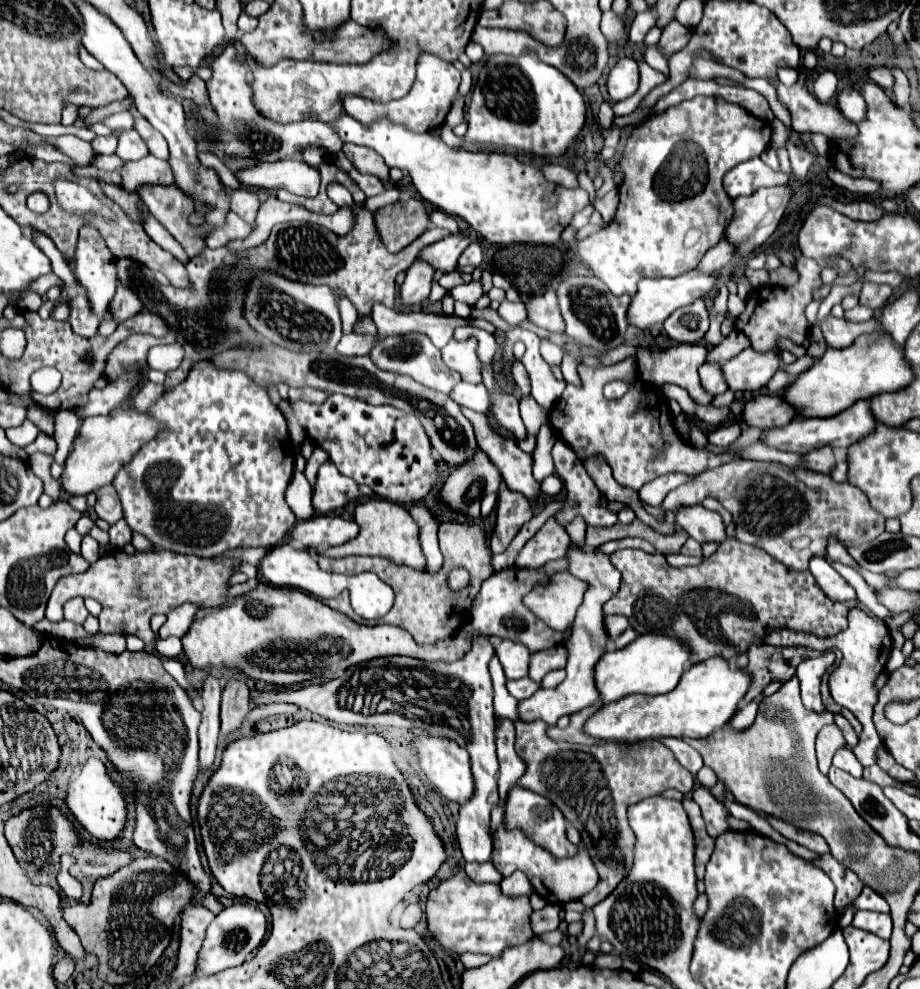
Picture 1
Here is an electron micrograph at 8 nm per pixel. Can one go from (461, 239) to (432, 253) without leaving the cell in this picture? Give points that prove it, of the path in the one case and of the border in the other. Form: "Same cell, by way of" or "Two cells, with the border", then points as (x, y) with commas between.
Same cell, by way of (447, 247)

